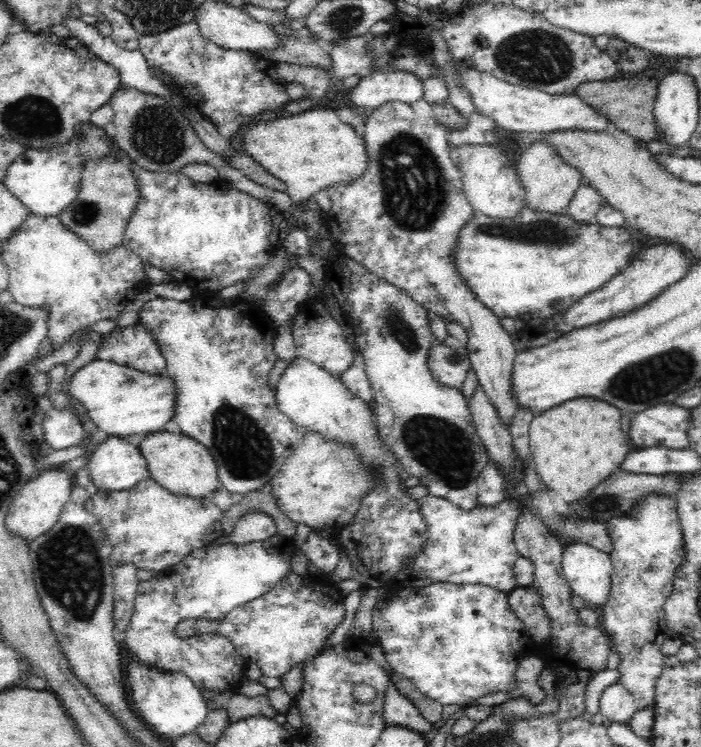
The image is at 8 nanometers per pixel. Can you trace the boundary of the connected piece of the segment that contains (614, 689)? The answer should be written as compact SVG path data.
M622 684L608 686L600 698L599 712L608 722L628 724L639 710L631 693Z

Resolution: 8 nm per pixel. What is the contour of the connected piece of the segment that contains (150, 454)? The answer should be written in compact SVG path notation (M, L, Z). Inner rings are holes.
M162 430L147 434L137 447L146 459L151 479L170 492L192 498L211 498L221 487L218 483L217 464L211 452L191 436Z

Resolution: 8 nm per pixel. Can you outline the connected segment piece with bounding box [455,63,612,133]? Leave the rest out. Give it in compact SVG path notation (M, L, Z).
M456 63L457 78L472 97L474 111L488 116L496 126L512 132L549 133L578 129L580 131L602 132L612 128L607 118L595 108L586 104L579 96L572 94L548 94L534 88L524 88L496 78L487 72L480 72L464 63Z

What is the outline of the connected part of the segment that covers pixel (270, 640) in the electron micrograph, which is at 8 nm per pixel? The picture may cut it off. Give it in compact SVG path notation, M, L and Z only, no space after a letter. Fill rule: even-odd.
M291 569L270 592L233 608L223 620L184 620L178 624L176 635L224 635L247 664L258 665L264 676L280 679L296 664L316 657L344 615L344 595L329 574L296 575Z

